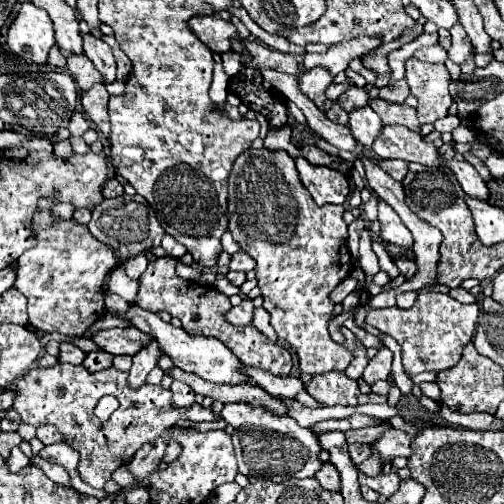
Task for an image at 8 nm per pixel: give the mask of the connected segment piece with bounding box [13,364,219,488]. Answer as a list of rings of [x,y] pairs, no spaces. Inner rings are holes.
[[[57,364],[53,368],[33,368],[17,382],[17,398],[13,408],[19,412],[23,424],[41,426],[53,424],[63,434],[65,442],[79,452],[79,466],[77,472],[83,482],[93,488],[103,488],[111,474],[131,462],[133,454],[145,444],[161,436],[163,430],[175,426],[179,420],[191,422],[215,422],[219,420],[213,416],[211,408],[203,408],[201,404],[193,404],[189,408],[175,408],[171,390],[163,386],[143,384],[133,390],[127,382],[127,372],[117,368],[107,368],[101,372],[87,372],[83,366],[71,364]],[[111,394],[119,400],[119,408],[111,414],[107,422],[101,422],[93,410],[101,396]]]

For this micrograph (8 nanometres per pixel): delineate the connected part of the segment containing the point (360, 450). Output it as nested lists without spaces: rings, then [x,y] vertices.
[[[349,444],[349,456],[353,464],[361,464],[369,458],[369,446],[367,444]]]

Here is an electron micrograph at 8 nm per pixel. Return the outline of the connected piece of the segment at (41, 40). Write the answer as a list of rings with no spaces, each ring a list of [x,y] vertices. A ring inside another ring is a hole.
[[[25,2],[9,28],[7,44],[17,56],[35,64],[45,64],[47,52],[55,44],[53,22],[47,12]]]

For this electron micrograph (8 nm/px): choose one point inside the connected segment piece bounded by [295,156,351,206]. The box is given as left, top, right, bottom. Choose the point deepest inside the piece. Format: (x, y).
(326, 186)

